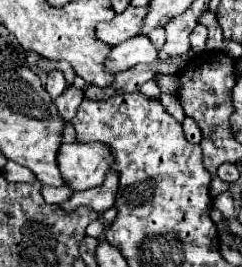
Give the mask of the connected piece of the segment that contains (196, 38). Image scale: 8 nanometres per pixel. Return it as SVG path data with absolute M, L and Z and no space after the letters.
M197 25L189 37L191 43L191 51L205 51L205 43L207 43L207 29L203 29L203 25Z

